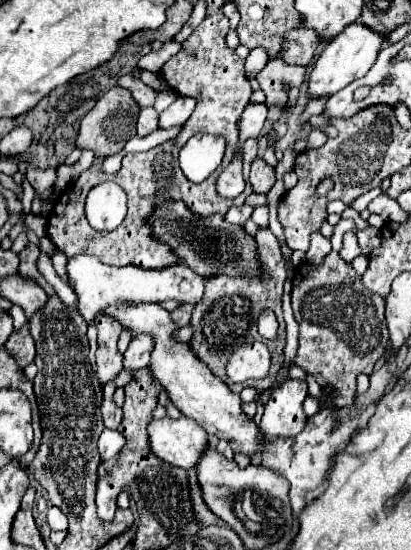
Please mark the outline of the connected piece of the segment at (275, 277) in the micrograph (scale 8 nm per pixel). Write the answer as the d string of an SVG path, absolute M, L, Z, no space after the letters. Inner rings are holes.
M259 229L255 235L255 241L259 245L259 257L261 257L261 265L263 265L263 277L227 277L227 275L217 275L205 281L205 293L201 297L201 301L195 305L193 309L193 317L191 317L191 327L193 327L193 337L189 341L193 353L221 379L229 385L229 389L233 393L239 393L245 385L243 383L233 383L227 377L227 361L229 355L233 353L235 347L249 343L249 341L261 341L269 347L271 351L271 369L269 375L265 379L253 381L251 387L265 391L275 383L275 377L279 373L279 369L283 367L283 347L285 347L285 321L283 321L283 313L281 313L281 299L283 299L283 283L285 283L285 261L281 255L281 247L277 237L269 231L269 229ZM263 309L271 309L277 315L279 321L279 335L277 339L269 341L265 337L259 335L257 331L257 317Z

